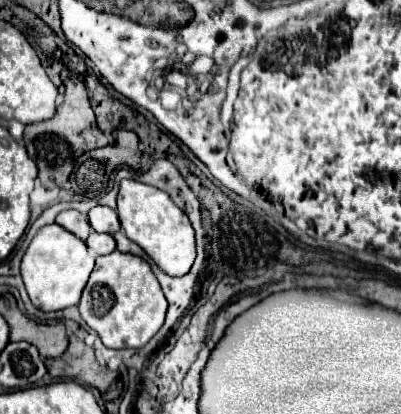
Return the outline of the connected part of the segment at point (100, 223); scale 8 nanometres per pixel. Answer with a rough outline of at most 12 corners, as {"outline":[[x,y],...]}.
{"outline":[[94,206],[88,220],[96,232],[120,230],[116,210]]}

